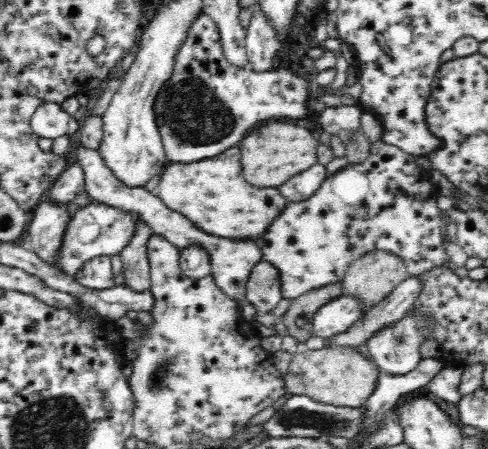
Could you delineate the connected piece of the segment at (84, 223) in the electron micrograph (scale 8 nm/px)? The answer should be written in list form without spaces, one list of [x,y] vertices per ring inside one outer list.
[[[89,203],[84,207],[74,208],[72,219],[63,236],[59,255],[50,265],[54,265],[65,274],[78,279],[77,275],[81,267],[84,267],[84,264],[90,259],[102,255],[110,257],[120,255],[135,233],[134,224],[136,221],[137,217],[132,213],[105,204]]]

